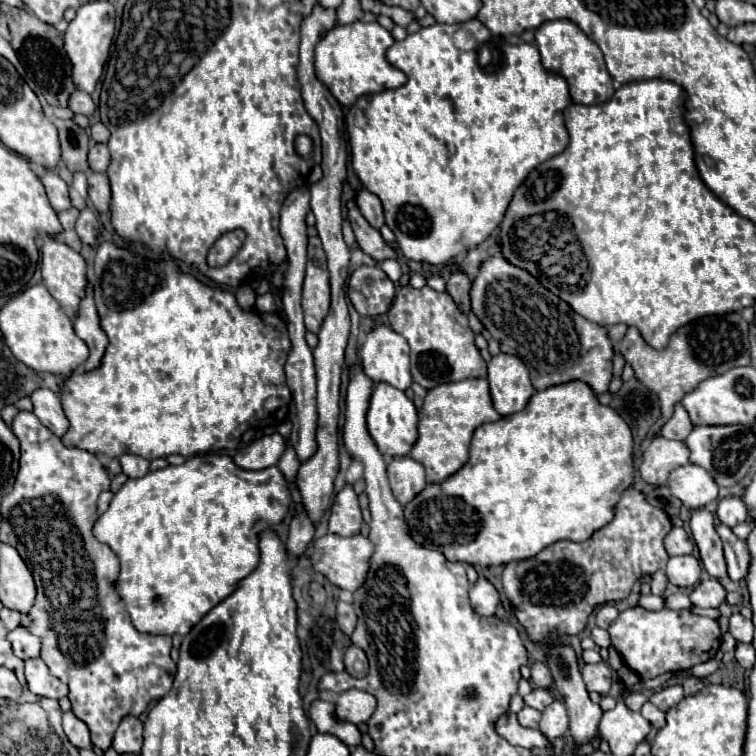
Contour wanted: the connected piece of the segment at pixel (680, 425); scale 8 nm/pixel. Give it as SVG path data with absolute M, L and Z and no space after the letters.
M677 403L677 405L675 405L675 413L673 413L673 417L663 425L661 435L667 437L667 439L679 439L679 441L683 441L683 439L691 433L691 429L693 429L693 423L691 423L691 419L689 419L685 407L683 407L681 403Z

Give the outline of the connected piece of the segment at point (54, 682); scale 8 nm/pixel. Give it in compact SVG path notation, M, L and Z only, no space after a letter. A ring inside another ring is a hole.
M41 659L25 661L25 679L27 679L27 689L35 695L49 699L61 699L67 695L67 687L49 673L47 665Z

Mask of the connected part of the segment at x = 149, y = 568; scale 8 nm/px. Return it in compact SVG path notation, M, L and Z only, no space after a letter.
M217 453L195 455L181 465L149 471L141 479L127 479L113 495L109 509L95 521L93 535L107 543L119 557L121 573L117 577L117 593L135 629L149 635L187 635L209 609L231 595L239 581L257 567L259 533L279 523L287 515L289 503L287 481L277 467L245 471L229 455Z

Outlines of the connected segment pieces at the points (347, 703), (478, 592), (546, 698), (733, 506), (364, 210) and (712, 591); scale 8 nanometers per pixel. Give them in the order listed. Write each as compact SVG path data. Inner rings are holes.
M349 689L339 695L335 707L337 707L335 709L337 717L341 721L349 721L349 723L359 725L359 723L365 723L373 715L377 701L371 693L365 693L359 689Z
M483 577L469 589L469 599L473 605L473 611L481 617L493 617L499 605L499 593L497 589Z
M537 687L525 697L525 705L533 707L533 709L537 709L537 711L543 711L551 701L553 701L551 693L549 693L547 689L537 689Z
M721 497L717 499L717 511L715 511L717 519L727 525L727 527L735 527L737 523L743 523L747 519L747 507L743 503L743 499L739 497Z
M363 189L363 191L357 195L357 207L359 207L361 215L369 221L369 225L371 225L373 229L379 231L379 229L385 225L381 201L379 201L377 195L373 195L373 193L369 193L369 191Z
M717 579L701 581L689 595L695 607L719 607L725 601L725 589Z

